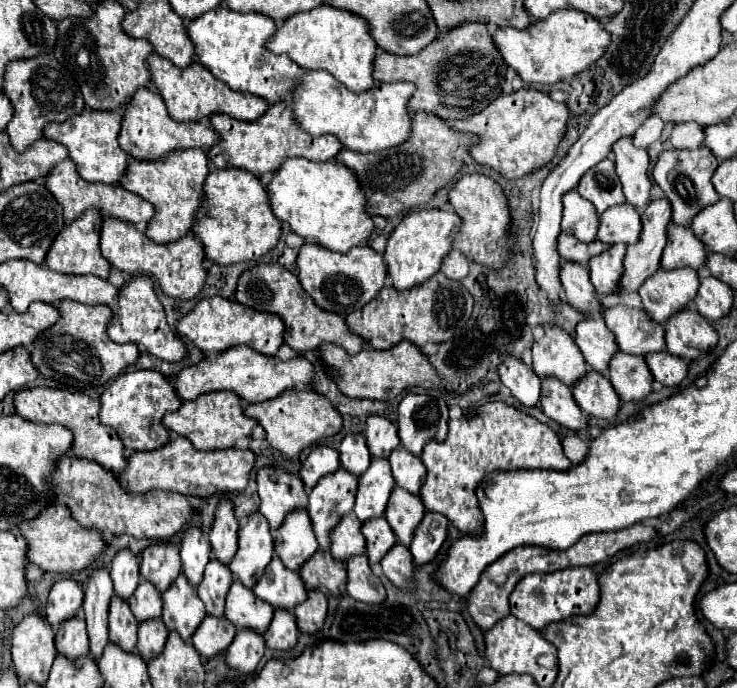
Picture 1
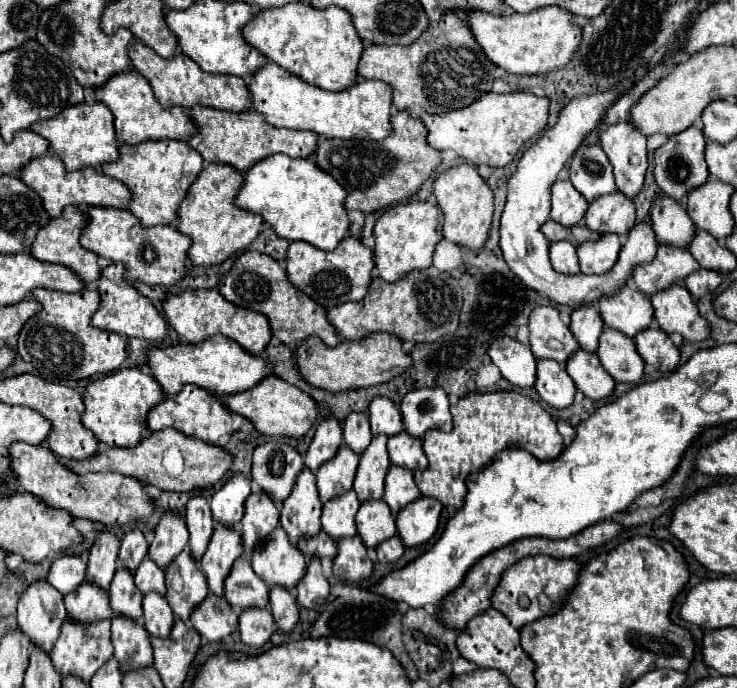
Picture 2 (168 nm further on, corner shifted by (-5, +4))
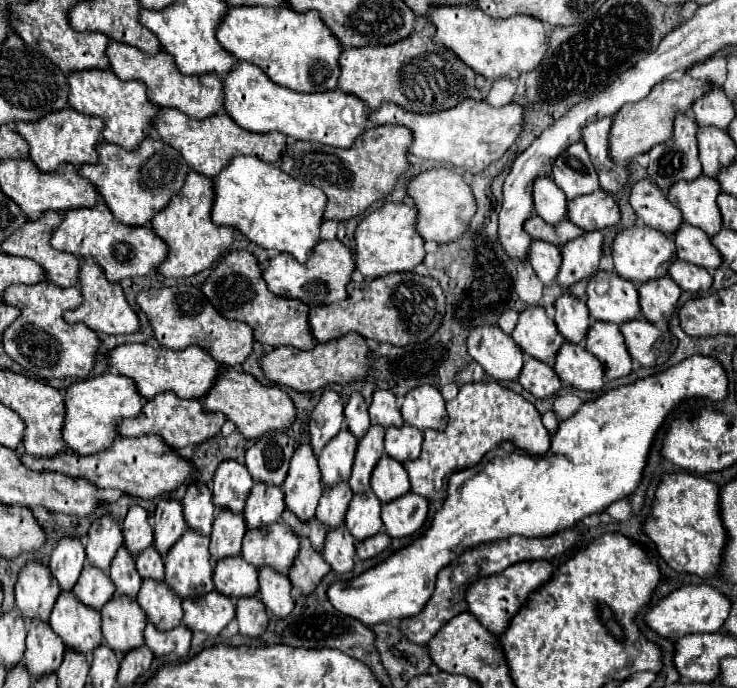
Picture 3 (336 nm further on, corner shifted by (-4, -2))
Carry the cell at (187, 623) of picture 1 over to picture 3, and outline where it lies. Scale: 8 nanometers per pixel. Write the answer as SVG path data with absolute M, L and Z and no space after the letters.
M188 528L188 532L170 548L168 556L164 558L164 582L182 600L214 590L208 544L208 536L200 536Z

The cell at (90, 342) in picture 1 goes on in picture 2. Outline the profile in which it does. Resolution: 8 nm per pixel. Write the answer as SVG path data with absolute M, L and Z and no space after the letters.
M35 288L31 296L41 304L41 312L31 316L17 338L17 354L21 352L21 358L29 362L41 378L51 380L51 382L61 382L61 380L81 380L81 378L93 378L93 376L103 376L107 372L113 372L121 366L125 360L125 340L119 334L105 332L99 328L93 328L89 324L91 316L99 308L99 292L85 288L79 292L55 292L47 288Z

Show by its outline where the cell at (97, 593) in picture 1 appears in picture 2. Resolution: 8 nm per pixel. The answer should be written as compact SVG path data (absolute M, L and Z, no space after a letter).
M107 530L99 532L87 560L87 580L95 582L97 586L109 590L109 584L115 576L117 568L117 552L119 552L119 538Z

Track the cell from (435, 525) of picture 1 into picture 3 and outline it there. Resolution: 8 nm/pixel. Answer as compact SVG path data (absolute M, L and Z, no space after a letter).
M408 492L402 500L382 506L384 528L392 538L406 538L416 534L428 518L428 500Z

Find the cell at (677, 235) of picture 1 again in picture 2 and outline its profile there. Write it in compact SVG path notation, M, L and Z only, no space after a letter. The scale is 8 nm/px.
M659 194L653 200L649 218L651 218L653 232L661 242L681 246L681 248L689 246L689 242L695 234L695 226L691 222L689 214L685 212L685 208L677 200L673 200L665 194Z

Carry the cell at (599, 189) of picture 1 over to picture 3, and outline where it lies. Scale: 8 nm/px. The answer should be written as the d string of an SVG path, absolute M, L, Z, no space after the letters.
M582 142L572 144L568 152L558 156L552 168L552 178L558 188L566 192L568 200L600 190L596 168L592 166L590 154L586 152L586 146Z

